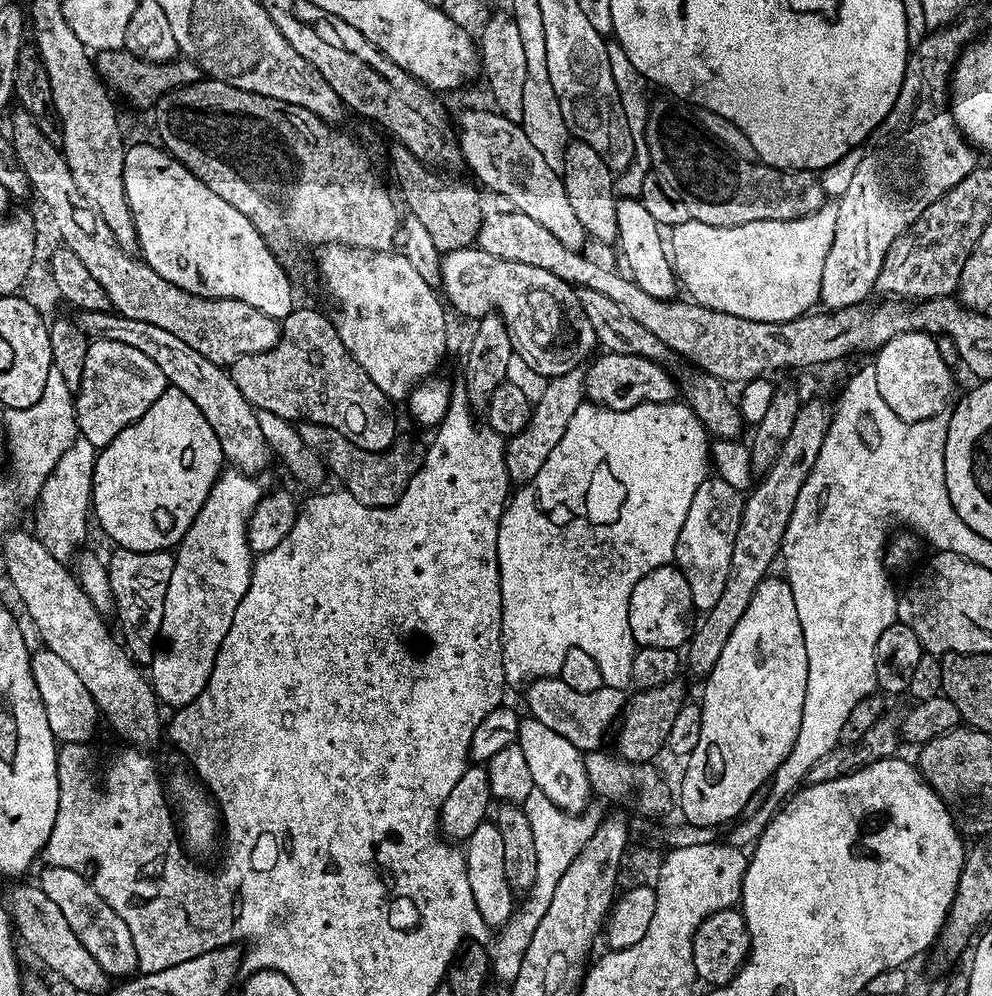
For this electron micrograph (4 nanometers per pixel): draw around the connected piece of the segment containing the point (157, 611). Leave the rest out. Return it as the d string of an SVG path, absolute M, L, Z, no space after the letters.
M116 550L113 553L112 557L107 557L106 567L110 578L114 613L116 612L117 618L120 619L119 635L128 650L128 655L137 665L148 666L151 665L152 656L158 647L162 610L166 602L166 586L170 586L174 556L168 550L162 552Z

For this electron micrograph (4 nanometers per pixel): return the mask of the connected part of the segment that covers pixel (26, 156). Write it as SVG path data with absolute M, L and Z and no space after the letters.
M16 110L12 116L10 151L24 169L29 189L33 193L36 191L48 207L52 224L64 239L61 240L63 247L78 254L82 266L86 266L98 286L106 290L112 308L119 315L150 322L150 326L162 326L162 330L174 334L174 338L182 338L190 350L198 350L198 354L221 366L231 366L246 354L270 350L280 340L281 321L270 318L270 314L262 314L262 310L246 302L190 294L174 286L174 282L166 282L166 278L159 276L143 259L117 246L110 226L102 222L102 214L98 214L92 203L78 191L57 141L46 138L46 134L38 130L29 112Z

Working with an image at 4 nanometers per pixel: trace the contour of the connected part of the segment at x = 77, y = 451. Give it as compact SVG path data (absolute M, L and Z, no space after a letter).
M77 438L56 460L54 470L46 478L35 501L36 528L34 535L54 554L54 558L68 562L81 551L80 542L88 536L90 505L92 503L92 475L96 469L97 445L86 438Z

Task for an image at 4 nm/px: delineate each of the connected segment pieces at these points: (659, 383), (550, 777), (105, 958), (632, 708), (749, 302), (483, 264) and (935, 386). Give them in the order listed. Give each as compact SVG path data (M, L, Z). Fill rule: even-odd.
M604 352L598 356L584 372L584 395L591 403L610 410L630 410L639 404L671 404L677 399L677 381L676 384L672 381L667 372L669 369L657 360L617 352Z
M524 718L520 721L518 743L526 763L530 765L530 778L535 791L541 792L552 808L560 808L569 814L587 809L592 789L586 774L584 754L574 746L574 742L566 742L562 734L550 730L550 726L538 722L535 718Z
M51 866L43 869L45 872L38 877L40 889L58 905L66 922L70 922L70 930L78 934L78 942L86 946L90 958L102 966L102 970L110 978L128 978L137 971L136 951L134 938L130 938L130 930L110 906L94 890L94 886L82 874L69 868L54 868ZM120 976L120 977L116 977Z
M677 678L662 686L641 688L633 691L633 696L631 693L627 697L624 711L618 717L618 727L614 732L614 737L616 736L615 755L630 763L646 764L655 761L655 756L660 751L662 753L665 751L670 738L670 726L678 710L682 710L686 702L682 681L683 679Z
M825 202L814 214L806 214L806 218L786 222L746 222L742 226L722 227L687 220L671 229L672 267L683 291L685 288L695 303L726 314L746 316L749 320L782 324L811 313L817 307L824 259L834 242L834 226L838 226L838 210L832 202Z
M478 246L443 253L440 264L443 276L442 294L447 303L452 303L464 316L481 318L488 313L500 316L509 332L513 353L521 355L527 365L538 374L545 378L561 376L579 369L593 355L592 348L597 347L596 331L582 306L579 291L562 278L550 274L550 270L526 266L526 262L494 258L494 254L486 254L486 250Z
M907 332L890 338L875 353L878 394L886 398L886 406L898 414L898 418L918 422L945 411L944 403L952 392L953 369L938 354L935 339L926 332Z

